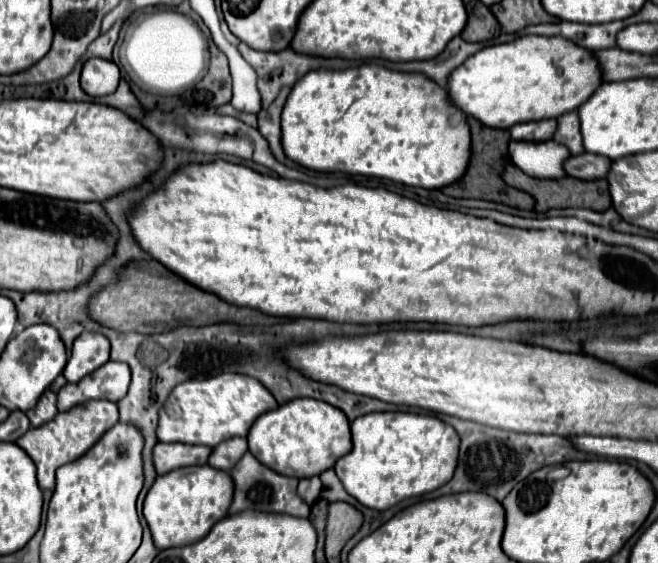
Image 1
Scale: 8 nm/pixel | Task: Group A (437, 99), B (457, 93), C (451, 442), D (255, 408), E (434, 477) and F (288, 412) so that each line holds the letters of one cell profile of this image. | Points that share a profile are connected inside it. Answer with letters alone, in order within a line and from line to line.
A
B
C E
D
F

